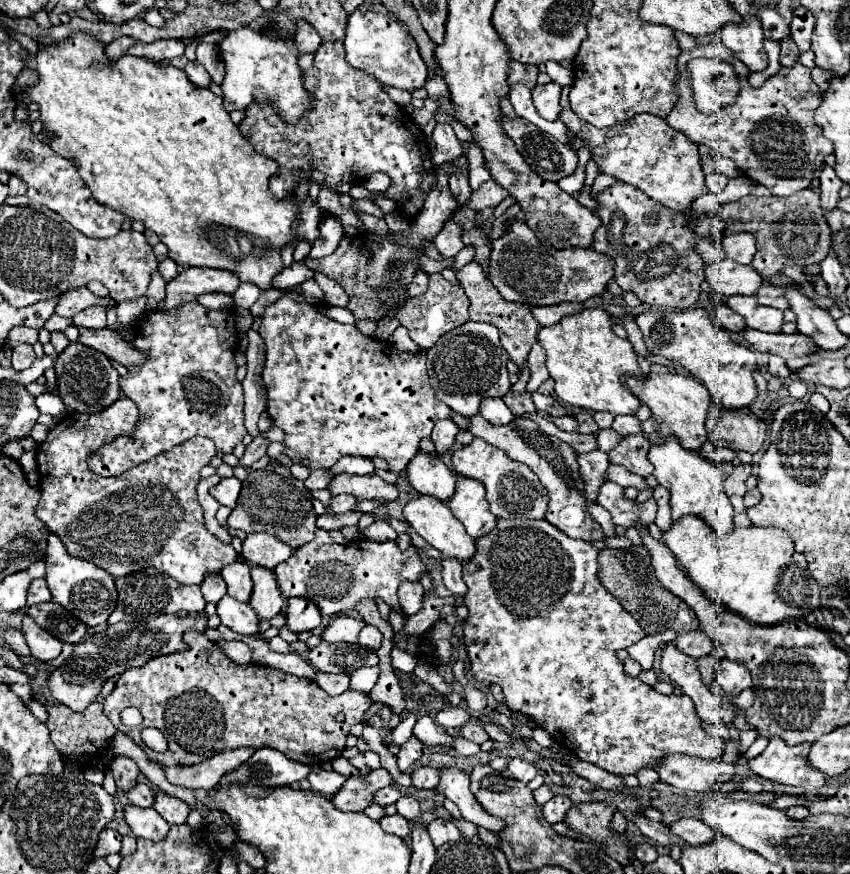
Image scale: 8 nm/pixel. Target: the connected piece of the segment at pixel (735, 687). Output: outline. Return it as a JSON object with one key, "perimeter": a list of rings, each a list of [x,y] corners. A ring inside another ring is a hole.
{"perimeter":[[[722,658],[719,661],[719,668],[715,672],[714,682],[719,682],[725,696],[735,698],[745,688],[751,686],[751,674],[749,674],[749,670],[745,666],[741,666],[737,662],[731,662],[727,658]]]}

